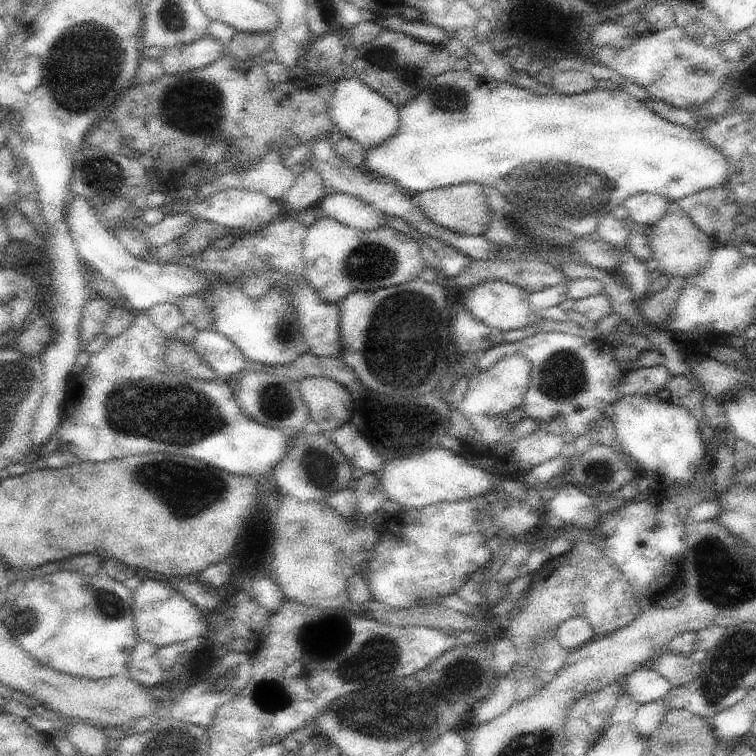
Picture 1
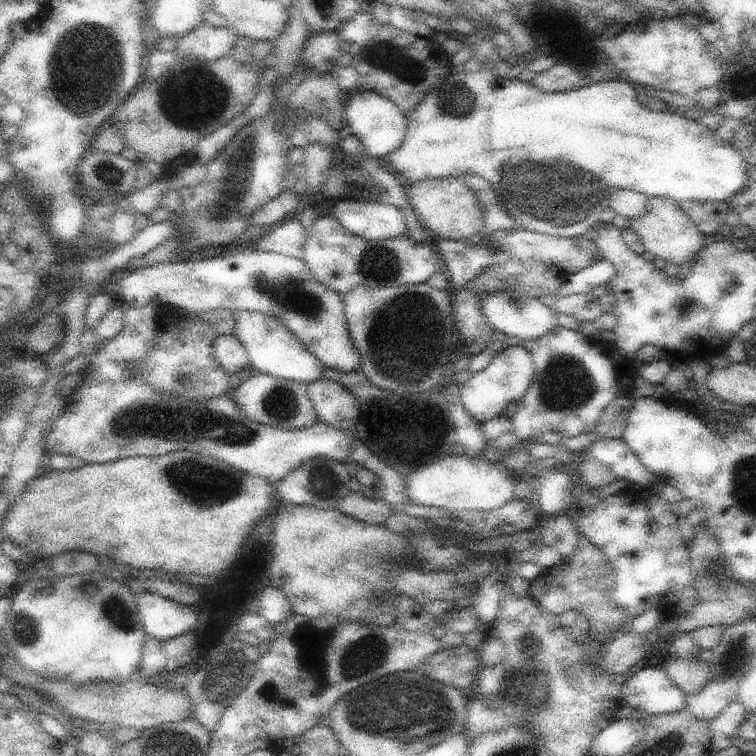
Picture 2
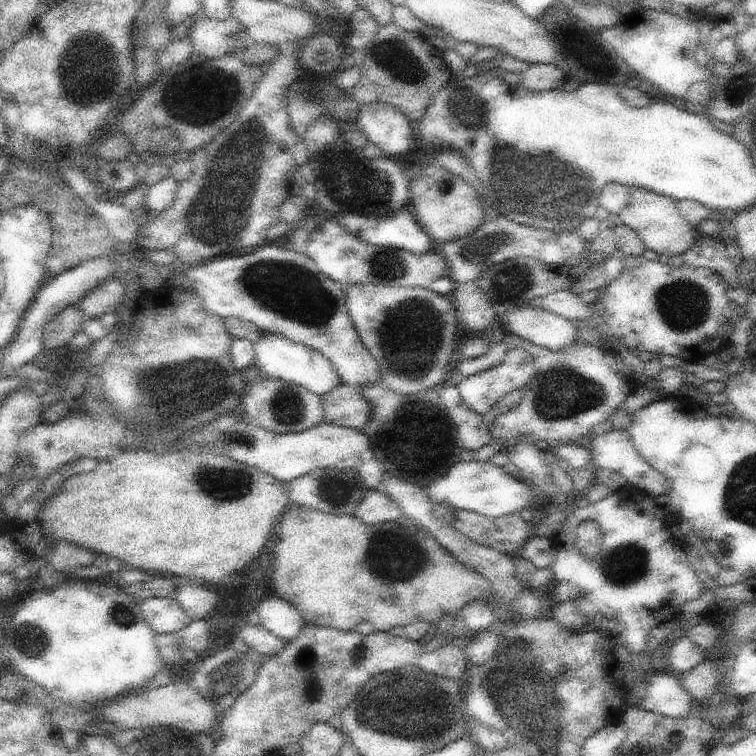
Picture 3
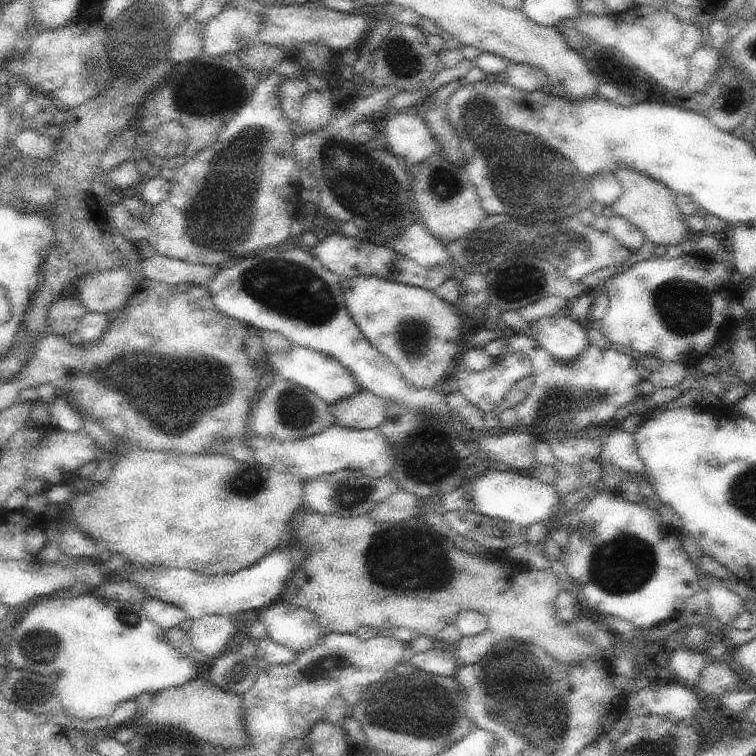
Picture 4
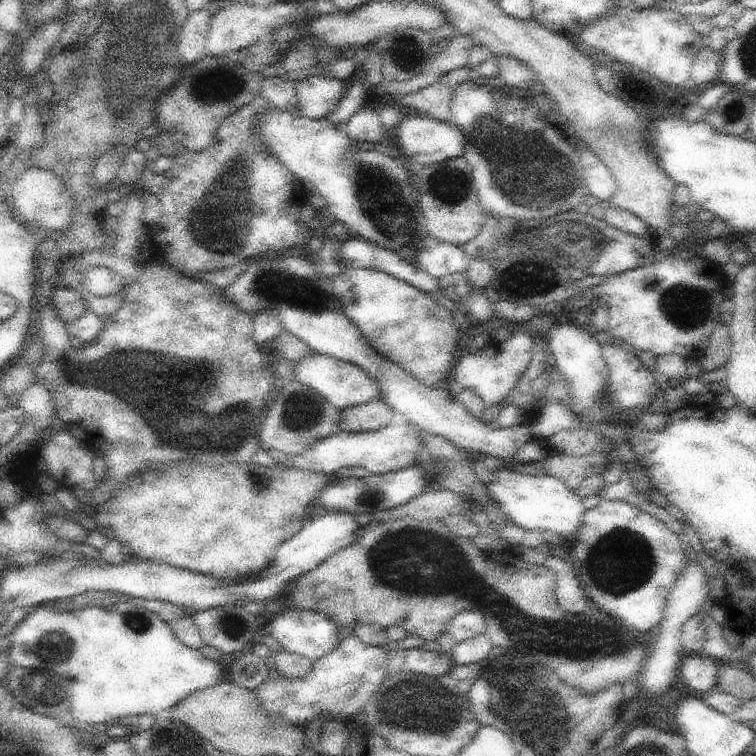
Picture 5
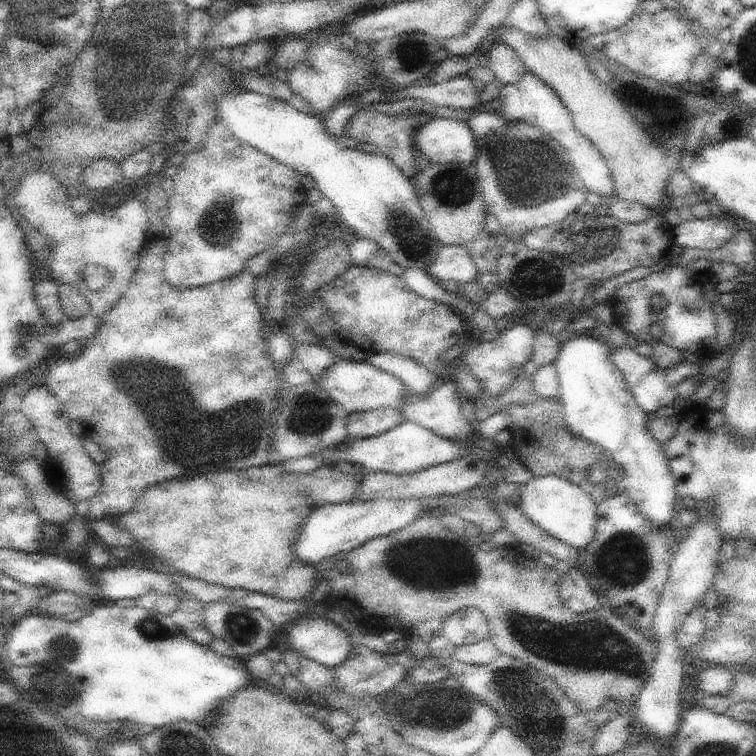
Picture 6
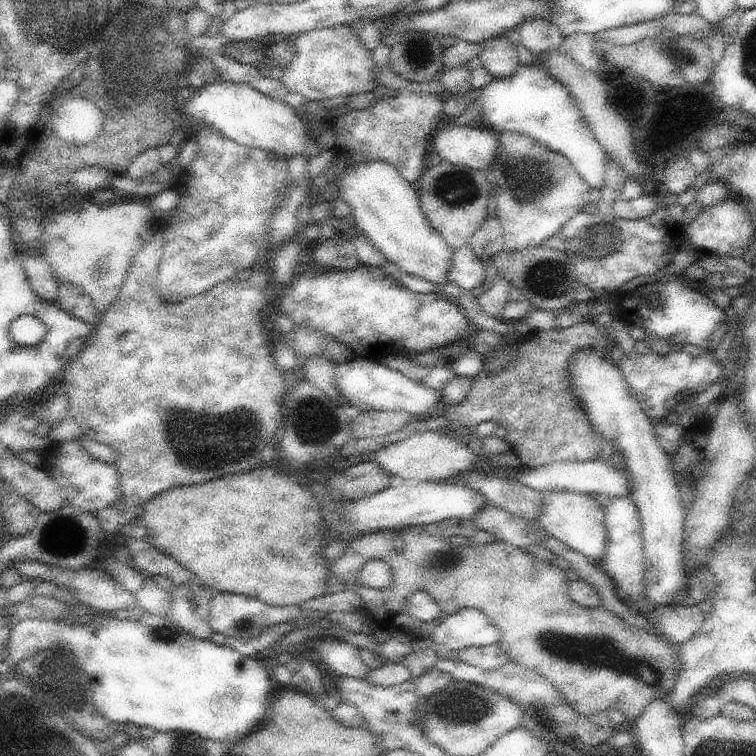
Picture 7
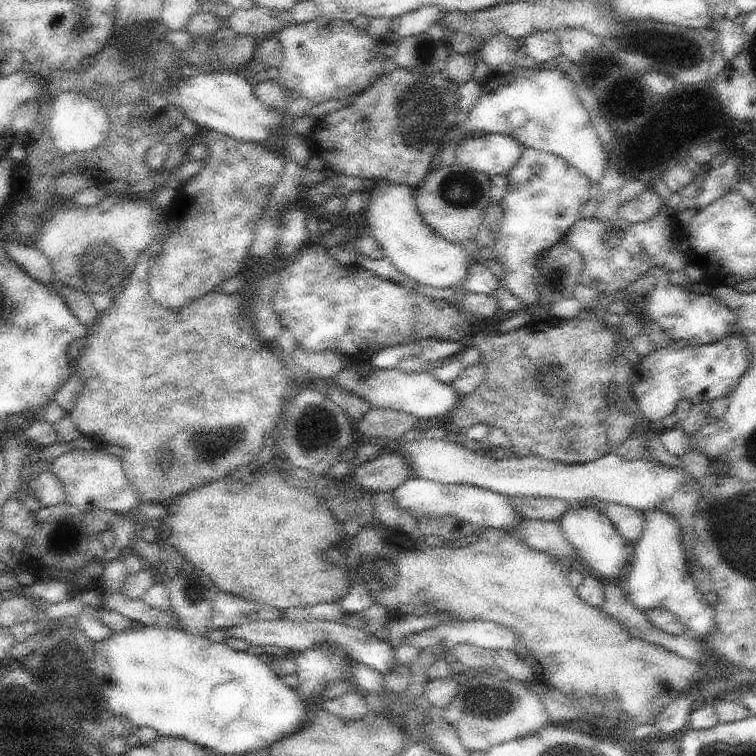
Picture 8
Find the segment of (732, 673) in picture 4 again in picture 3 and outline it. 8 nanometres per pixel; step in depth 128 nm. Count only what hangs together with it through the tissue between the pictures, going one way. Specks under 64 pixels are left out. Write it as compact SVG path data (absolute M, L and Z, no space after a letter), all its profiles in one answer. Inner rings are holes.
M705 658L692 670L677 676L690 697L704 700L704 698L710 698L715 691L718 691L717 683L722 674L716 670L716 662Z

